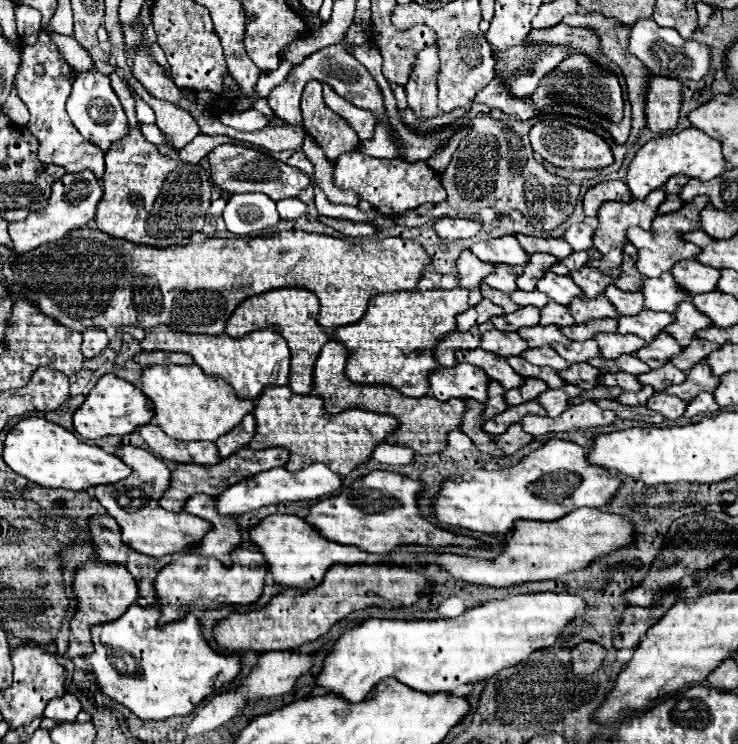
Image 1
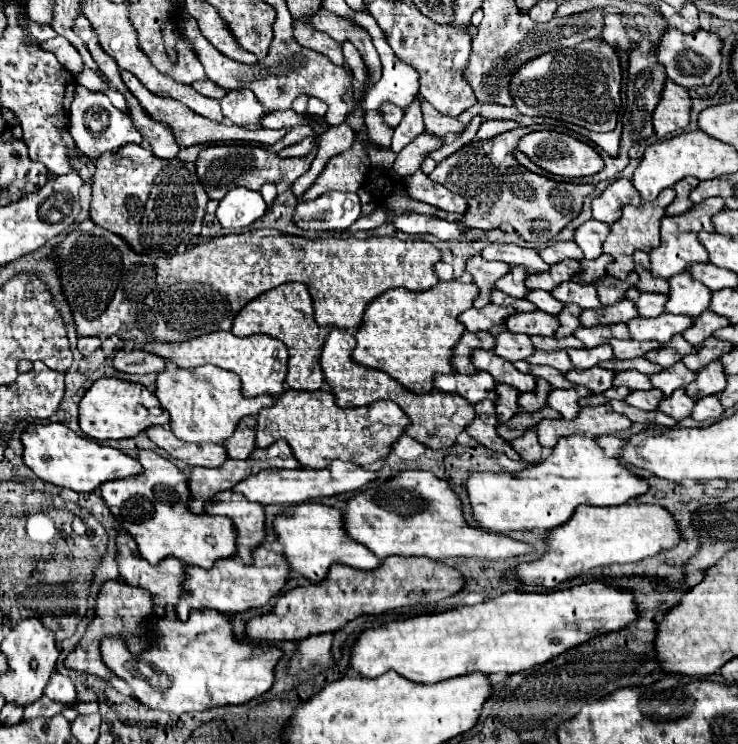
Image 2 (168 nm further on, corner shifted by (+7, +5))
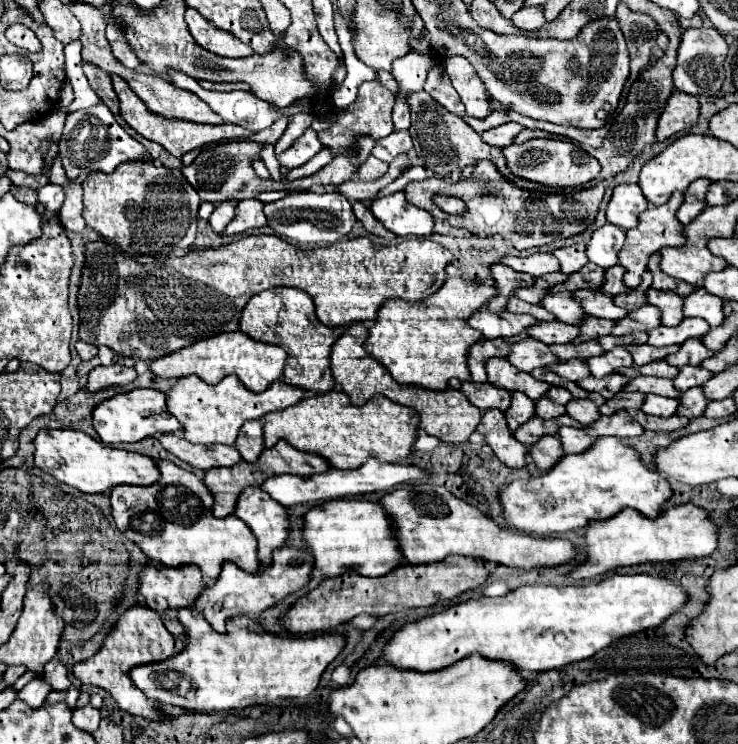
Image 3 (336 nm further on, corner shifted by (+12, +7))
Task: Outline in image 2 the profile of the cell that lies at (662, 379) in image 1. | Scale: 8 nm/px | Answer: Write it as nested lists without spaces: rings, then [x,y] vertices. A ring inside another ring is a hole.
[[[681,361],[675,363],[673,367],[657,373],[657,375],[651,375],[651,381],[657,389],[661,389],[667,397],[677,391],[677,389],[683,389],[687,387],[693,379],[697,379],[697,373],[695,371],[689,371]]]

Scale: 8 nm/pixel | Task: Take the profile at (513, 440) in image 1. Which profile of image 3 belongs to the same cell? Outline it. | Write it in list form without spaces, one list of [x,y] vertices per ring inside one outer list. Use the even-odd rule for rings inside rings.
[[[544,435],[528,449],[528,455],[532,457],[536,469],[546,473],[564,453],[560,453],[560,441],[556,441],[554,435]]]

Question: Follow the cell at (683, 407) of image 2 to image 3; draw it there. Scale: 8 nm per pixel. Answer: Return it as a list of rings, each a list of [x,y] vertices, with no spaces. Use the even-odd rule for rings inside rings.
[[[692,387],[688,391],[684,391],[680,395],[680,405],[676,409],[678,415],[684,415],[684,417],[700,417],[702,415],[702,409],[708,405],[708,399],[704,397],[702,389],[698,387]]]

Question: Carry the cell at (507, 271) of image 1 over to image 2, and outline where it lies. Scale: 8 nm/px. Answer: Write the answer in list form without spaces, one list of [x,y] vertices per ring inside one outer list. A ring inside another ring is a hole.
[[[513,267],[505,277],[501,277],[497,281],[497,289],[505,291],[507,295],[513,295],[513,297],[521,299],[529,293],[529,289],[525,287],[527,275],[531,275],[531,271],[525,271],[525,267]]]

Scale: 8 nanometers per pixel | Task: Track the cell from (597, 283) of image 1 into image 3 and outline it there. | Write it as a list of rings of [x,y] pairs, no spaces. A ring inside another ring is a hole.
[[[644,271],[644,277],[642,277],[642,283],[636,287],[636,289],[630,289],[630,293],[620,293],[620,295],[614,295],[612,301],[614,305],[630,311],[630,309],[636,309],[640,305],[646,305],[644,301],[644,293],[646,289],[650,289],[650,283],[652,283],[652,273],[650,271]]]

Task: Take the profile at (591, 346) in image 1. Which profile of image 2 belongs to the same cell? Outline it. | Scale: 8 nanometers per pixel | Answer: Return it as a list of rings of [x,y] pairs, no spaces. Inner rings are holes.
[[[609,343],[593,349],[569,349],[567,353],[577,369],[591,369],[591,367],[597,367],[601,361],[613,359],[613,349],[609,347]]]

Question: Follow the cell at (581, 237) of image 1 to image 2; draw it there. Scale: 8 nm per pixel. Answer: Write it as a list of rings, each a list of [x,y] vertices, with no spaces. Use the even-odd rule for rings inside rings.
[[[591,219],[575,231],[575,243],[583,249],[585,259],[597,259],[603,253],[601,247],[607,235],[609,235],[609,225]]]

